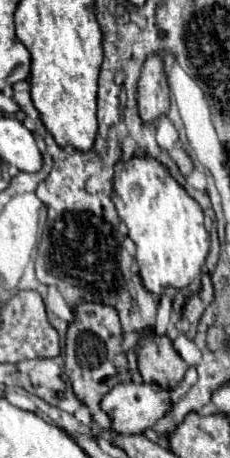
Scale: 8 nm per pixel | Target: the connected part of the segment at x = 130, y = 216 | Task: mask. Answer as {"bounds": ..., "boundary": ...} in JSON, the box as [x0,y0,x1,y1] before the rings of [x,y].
{"bounds":[112,157,210,297],"boundary":[[[136,157],[136,159],[130,159],[130,161],[118,163],[112,199],[114,199],[114,205],[118,209],[120,219],[128,227],[128,237],[136,245],[136,261],[140,265],[140,279],[144,283],[144,287],[154,295],[160,295],[160,291],[168,289],[168,287],[182,291],[184,297],[198,293],[200,287],[202,287],[202,283],[200,283],[202,265],[204,265],[208,249],[210,249],[210,235],[204,227],[202,209],[184,191],[184,187],[180,187],[172,179],[168,169],[152,157]]]}

